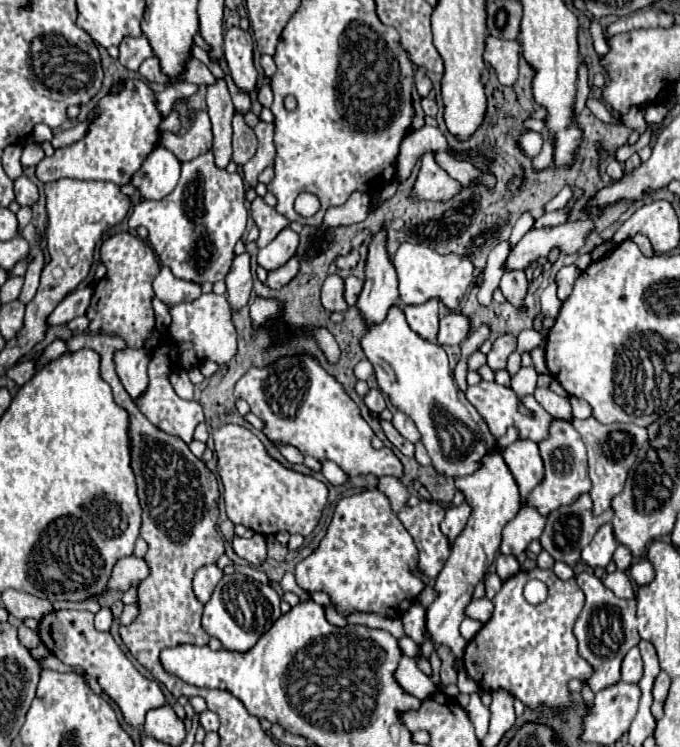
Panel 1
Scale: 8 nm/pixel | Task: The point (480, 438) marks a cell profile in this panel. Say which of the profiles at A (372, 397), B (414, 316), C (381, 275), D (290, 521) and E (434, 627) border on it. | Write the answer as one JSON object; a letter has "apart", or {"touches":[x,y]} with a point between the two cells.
{"A":{"touches":[381,392]},"B":{"touches":[413,329]},"C":{"touches":[386,315]},"D":"apart","E":{"touches":[480,460]}}

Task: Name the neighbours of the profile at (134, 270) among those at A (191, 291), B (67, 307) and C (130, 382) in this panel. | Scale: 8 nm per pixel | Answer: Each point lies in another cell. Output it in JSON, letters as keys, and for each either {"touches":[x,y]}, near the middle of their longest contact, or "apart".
{"A":{"touches":[153,281]},"B":{"touches":[90,299]},"C":{"touches":[135,347]}}

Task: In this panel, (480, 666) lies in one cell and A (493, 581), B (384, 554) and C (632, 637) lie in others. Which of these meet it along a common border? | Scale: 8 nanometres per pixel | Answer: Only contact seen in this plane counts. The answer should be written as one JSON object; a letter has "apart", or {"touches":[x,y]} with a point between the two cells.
{"A":{"touches":[497,591]},"B":"apart","C":{"touches":[573,625]}}

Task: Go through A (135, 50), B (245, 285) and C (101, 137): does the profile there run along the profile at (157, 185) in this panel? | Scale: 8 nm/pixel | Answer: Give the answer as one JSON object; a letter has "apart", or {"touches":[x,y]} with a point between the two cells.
{"A":"apart","B":"apart","C":{"touches":[143,163]}}

